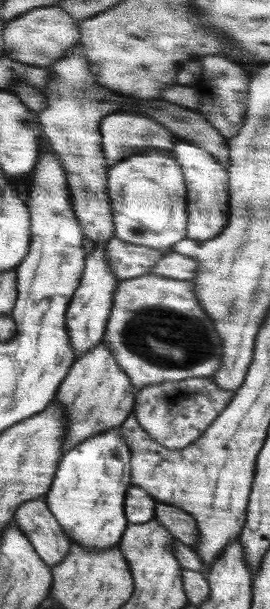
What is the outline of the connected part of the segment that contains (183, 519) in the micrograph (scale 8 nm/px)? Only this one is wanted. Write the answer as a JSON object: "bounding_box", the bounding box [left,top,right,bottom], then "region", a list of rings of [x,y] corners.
{"bounding_box":[154,502,199,547],"region":[[[159,502],[154,518],[167,527],[167,531],[183,544],[193,547],[199,540],[198,521],[179,507]]]}

